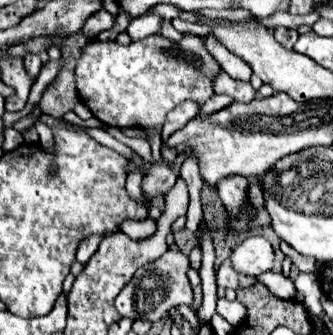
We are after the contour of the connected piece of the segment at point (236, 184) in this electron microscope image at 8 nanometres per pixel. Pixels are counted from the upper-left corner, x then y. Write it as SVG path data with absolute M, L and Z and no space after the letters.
M227 176L219 180L217 190L221 196L221 202L227 210L231 210L231 216L237 216L237 212L253 212L253 208L245 208L245 188L249 180L245 176Z

